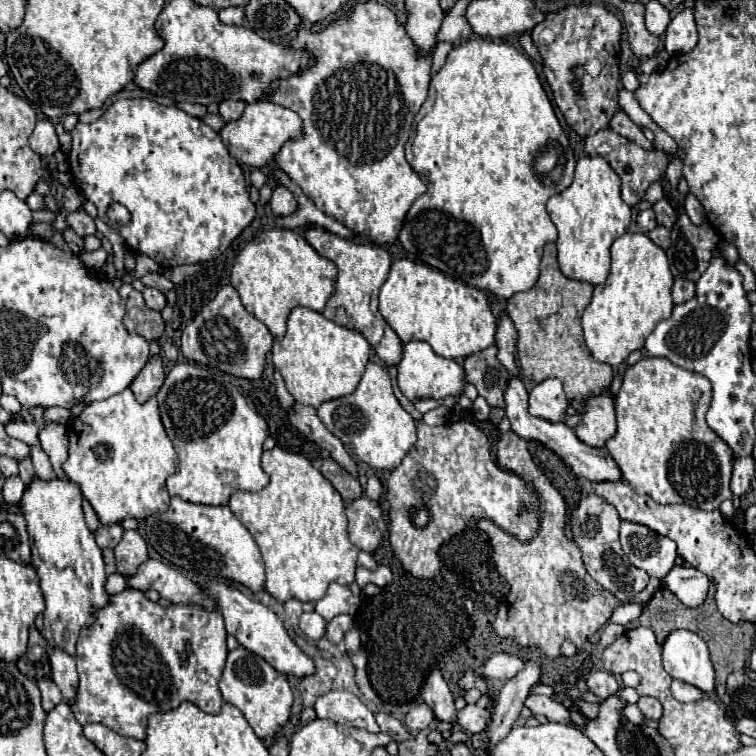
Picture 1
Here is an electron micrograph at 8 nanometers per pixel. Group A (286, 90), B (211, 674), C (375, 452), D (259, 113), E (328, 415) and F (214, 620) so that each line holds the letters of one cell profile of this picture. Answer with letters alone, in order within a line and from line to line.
A
B F
C E
D

